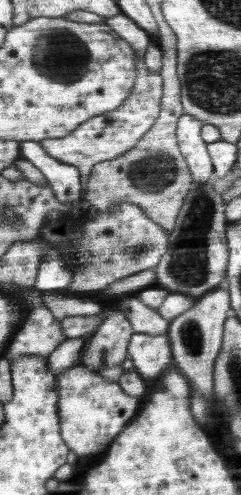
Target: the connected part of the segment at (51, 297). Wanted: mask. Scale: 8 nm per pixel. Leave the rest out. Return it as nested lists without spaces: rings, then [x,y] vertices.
[[[55,291],[43,293],[44,305],[48,306],[56,319],[61,321],[64,317],[81,316],[93,317],[101,313],[101,303],[89,298],[77,297],[75,293]]]

